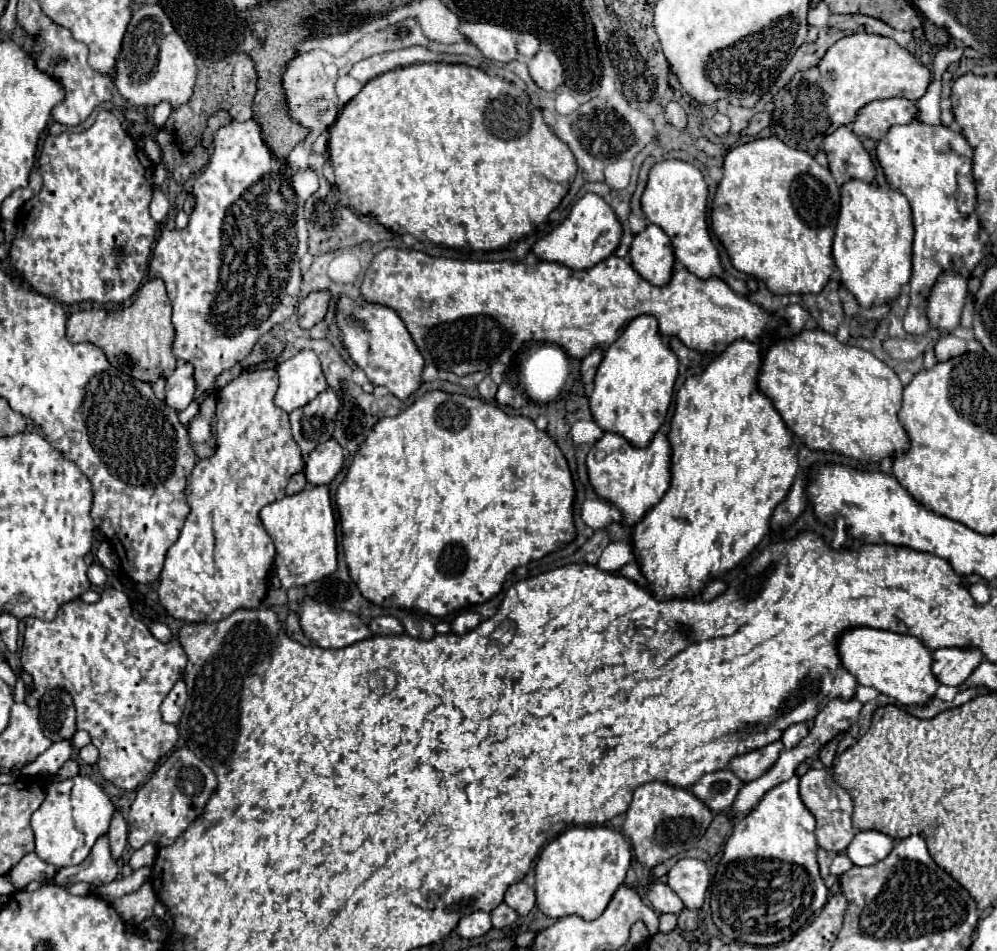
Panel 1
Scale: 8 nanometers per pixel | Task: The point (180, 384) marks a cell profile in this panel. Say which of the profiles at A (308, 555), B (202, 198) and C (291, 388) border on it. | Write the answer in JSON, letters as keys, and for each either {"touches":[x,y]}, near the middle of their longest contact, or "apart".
{"A":"apart","B":{"touches":[193,370]},"C":"apart"}

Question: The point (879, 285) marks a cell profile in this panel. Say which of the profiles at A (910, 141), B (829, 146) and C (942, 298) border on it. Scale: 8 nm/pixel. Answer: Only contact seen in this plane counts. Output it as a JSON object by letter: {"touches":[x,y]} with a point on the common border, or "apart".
{"A":{"touches":[913,227]},"B":{"touches":[857,179]},"C":"apart"}

